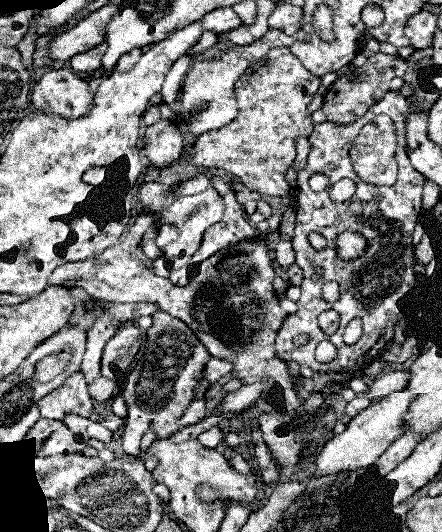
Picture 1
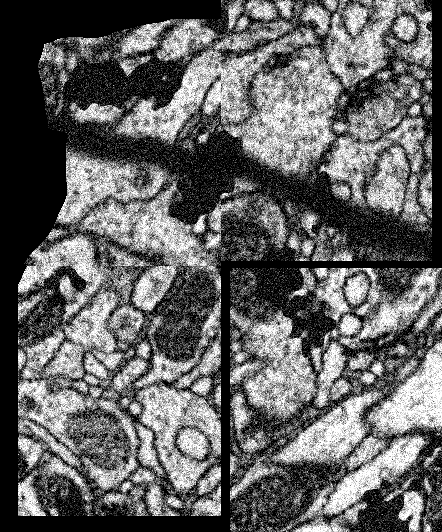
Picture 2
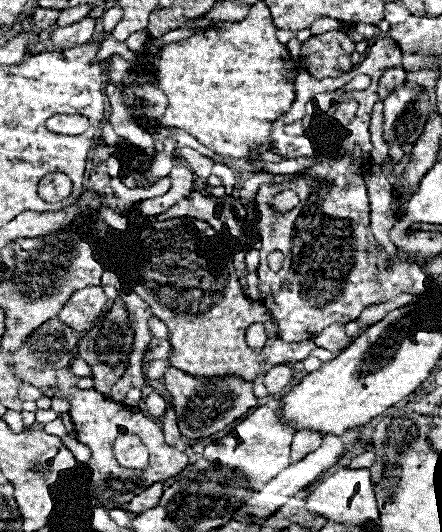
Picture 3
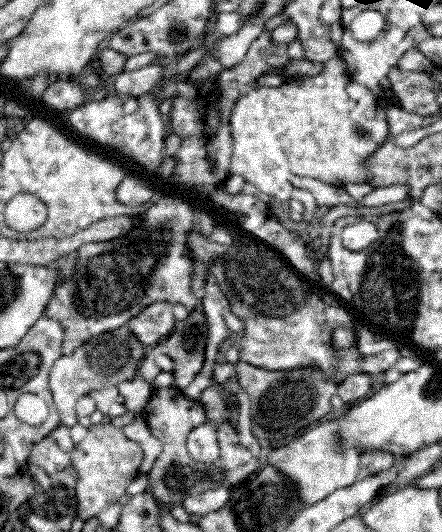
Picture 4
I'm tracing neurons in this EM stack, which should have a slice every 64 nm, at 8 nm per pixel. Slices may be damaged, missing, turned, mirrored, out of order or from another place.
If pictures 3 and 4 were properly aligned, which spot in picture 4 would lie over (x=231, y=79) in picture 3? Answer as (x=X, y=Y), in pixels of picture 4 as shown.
(x=301, y=130)

